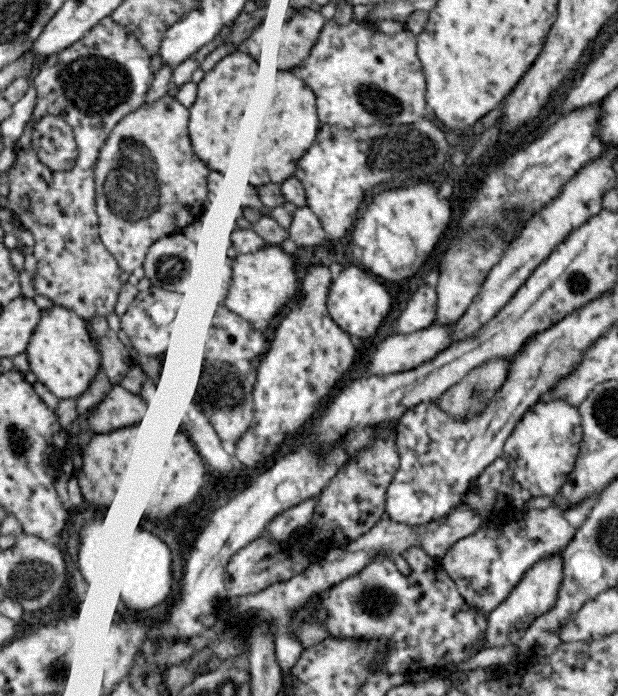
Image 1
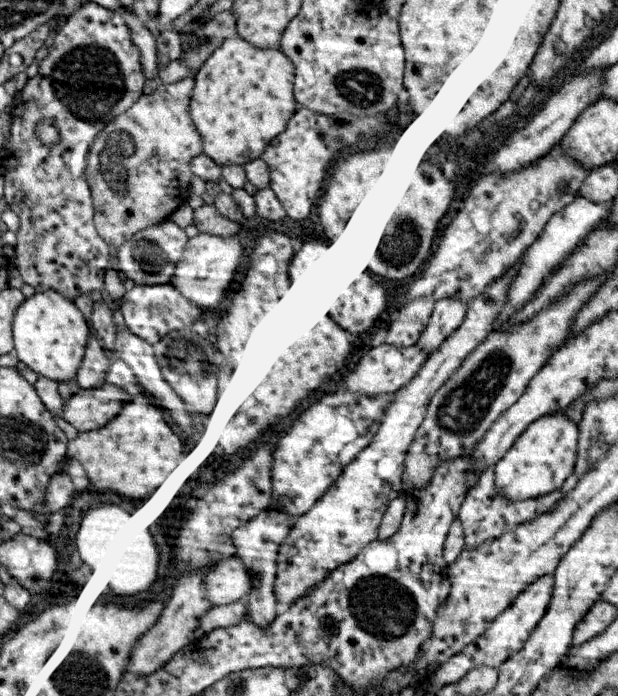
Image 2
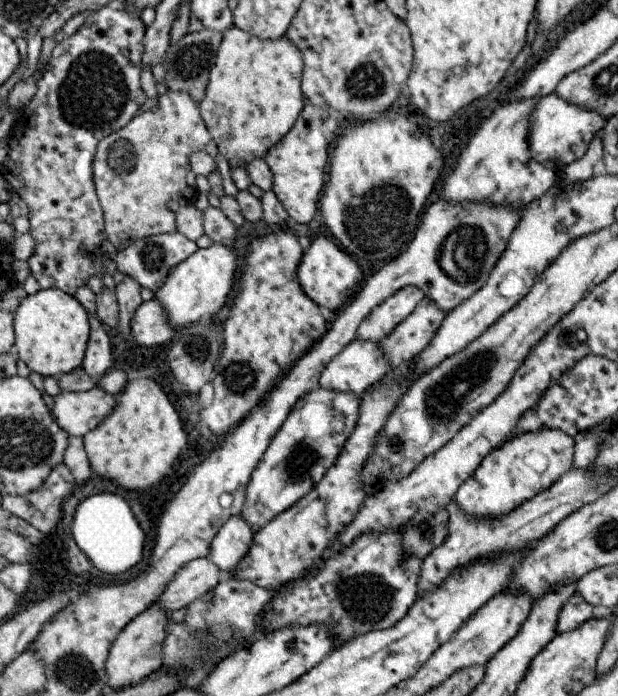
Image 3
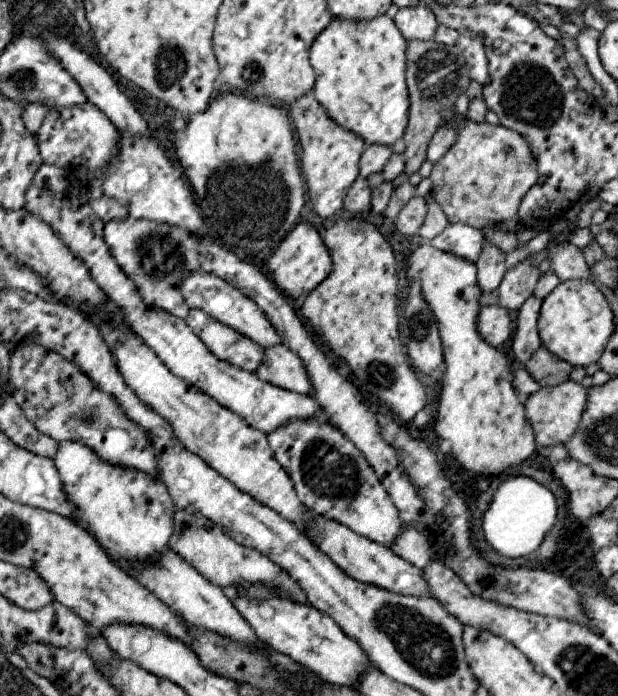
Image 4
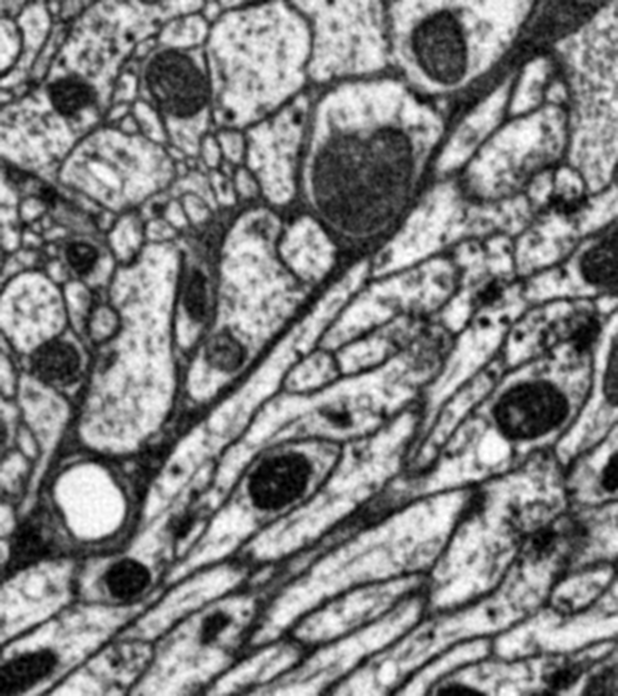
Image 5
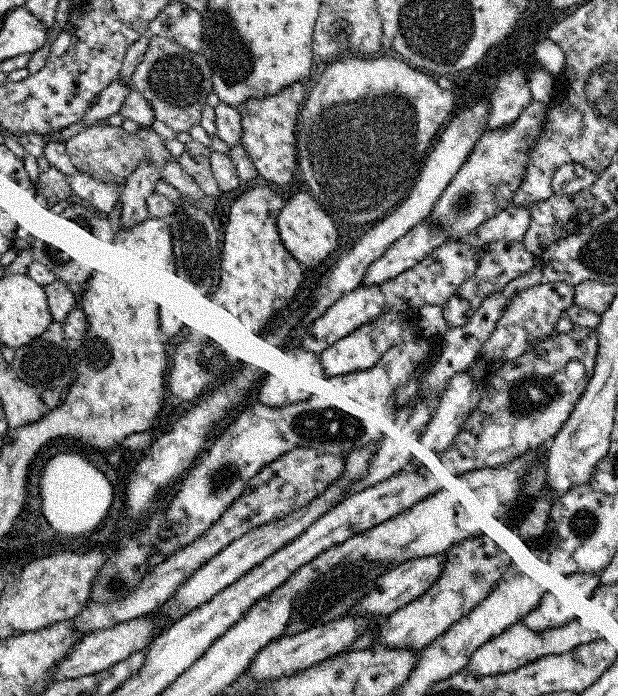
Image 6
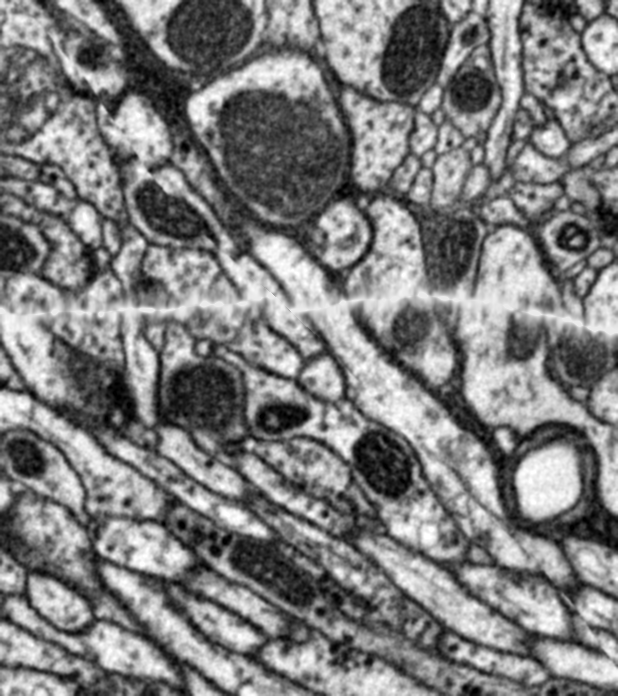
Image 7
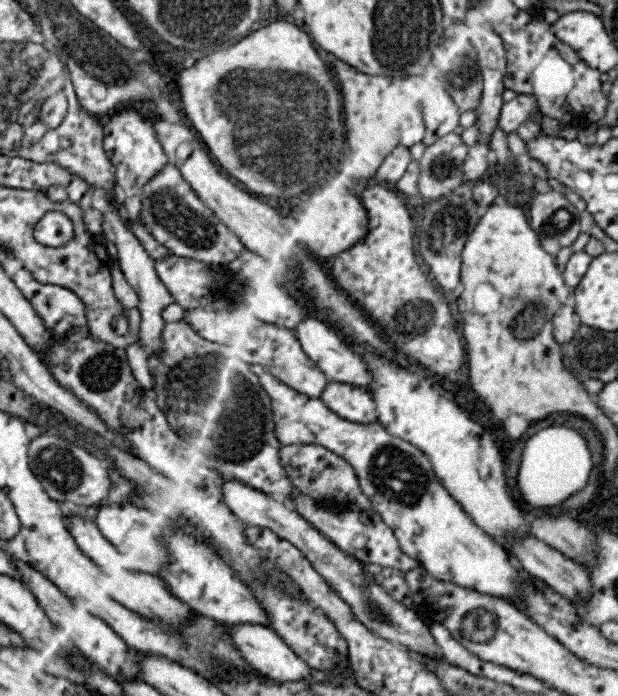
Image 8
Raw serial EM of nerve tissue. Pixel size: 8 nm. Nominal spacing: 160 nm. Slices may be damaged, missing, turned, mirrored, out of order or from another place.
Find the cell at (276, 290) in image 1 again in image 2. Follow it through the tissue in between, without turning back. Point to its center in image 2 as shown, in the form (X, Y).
(208, 264)

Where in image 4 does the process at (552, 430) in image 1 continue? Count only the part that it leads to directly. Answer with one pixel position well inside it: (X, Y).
(130, 514)

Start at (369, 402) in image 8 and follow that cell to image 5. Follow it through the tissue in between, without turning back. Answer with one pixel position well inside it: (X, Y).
(307, 376)

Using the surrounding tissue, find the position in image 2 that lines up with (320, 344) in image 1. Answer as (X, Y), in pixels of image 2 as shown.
(321, 351)

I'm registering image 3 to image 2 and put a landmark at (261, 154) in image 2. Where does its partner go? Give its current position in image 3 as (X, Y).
(274, 163)

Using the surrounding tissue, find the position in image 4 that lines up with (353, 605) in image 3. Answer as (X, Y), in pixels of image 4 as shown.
(264, 605)

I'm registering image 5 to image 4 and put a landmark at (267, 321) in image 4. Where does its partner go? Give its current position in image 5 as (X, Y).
(350, 321)

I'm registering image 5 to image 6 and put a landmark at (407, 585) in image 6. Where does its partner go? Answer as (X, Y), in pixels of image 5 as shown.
(410, 581)

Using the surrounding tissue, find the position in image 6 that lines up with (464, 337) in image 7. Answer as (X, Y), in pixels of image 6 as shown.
(146, 340)

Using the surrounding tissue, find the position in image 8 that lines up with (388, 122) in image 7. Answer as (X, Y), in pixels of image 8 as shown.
(379, 109)

